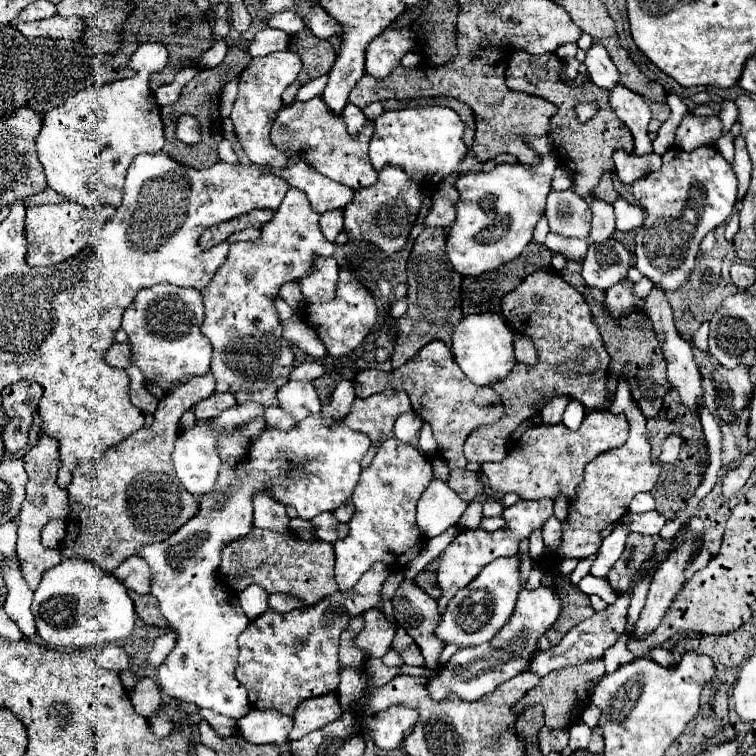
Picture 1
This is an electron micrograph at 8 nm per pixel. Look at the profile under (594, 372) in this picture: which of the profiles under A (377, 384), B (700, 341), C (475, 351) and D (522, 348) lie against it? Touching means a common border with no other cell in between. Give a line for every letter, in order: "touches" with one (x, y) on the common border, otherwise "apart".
A: touches (486, 424)
B: apart
C: touches (506, 376)
D: touches (534, 347)

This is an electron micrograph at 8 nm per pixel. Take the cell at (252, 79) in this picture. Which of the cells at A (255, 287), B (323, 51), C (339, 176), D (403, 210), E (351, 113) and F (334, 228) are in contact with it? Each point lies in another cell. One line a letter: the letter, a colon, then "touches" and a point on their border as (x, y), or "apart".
A: touches (307, 198)
B: touches (301, 65)
C: touches (303, 157)
D: touches (350, 202)
E: apart
F: touches (332, 210)

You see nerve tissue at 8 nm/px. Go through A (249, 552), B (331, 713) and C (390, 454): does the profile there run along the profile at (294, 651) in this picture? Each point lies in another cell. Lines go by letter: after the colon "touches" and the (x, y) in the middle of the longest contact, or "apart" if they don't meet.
A: touches (321, 599)
B: touches (312, 697)
C: touches (364, 573)

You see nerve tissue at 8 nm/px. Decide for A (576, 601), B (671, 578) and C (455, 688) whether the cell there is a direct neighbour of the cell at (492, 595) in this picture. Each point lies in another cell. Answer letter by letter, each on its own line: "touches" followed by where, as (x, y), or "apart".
A: apart
B: apart
C: touches (496, 632)

